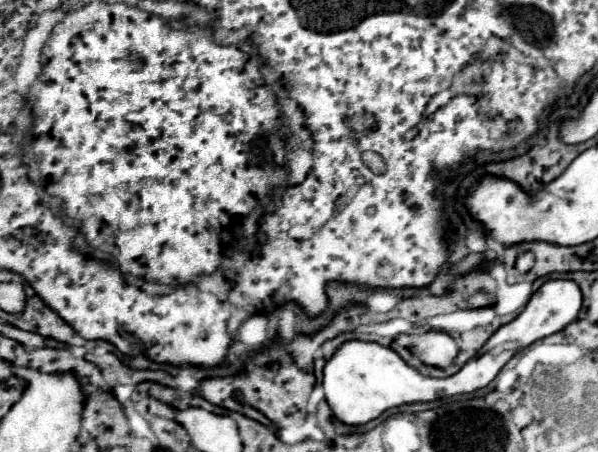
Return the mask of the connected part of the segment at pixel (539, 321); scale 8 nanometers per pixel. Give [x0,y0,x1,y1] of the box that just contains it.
[323,280,581,426]

